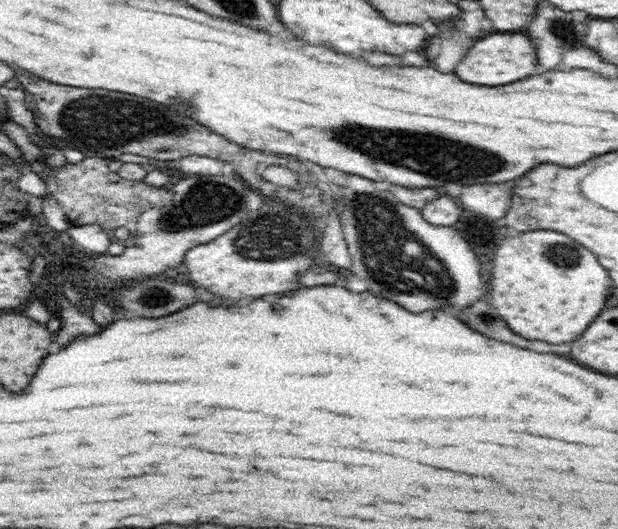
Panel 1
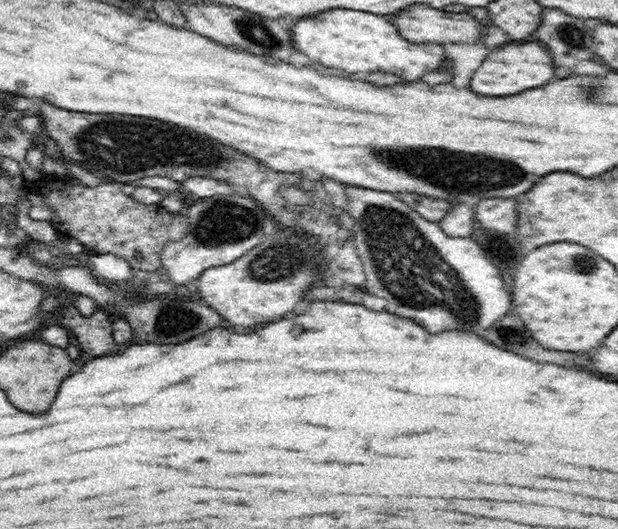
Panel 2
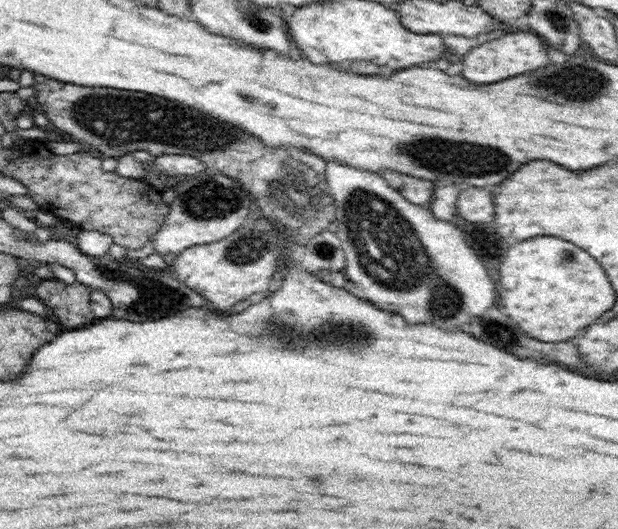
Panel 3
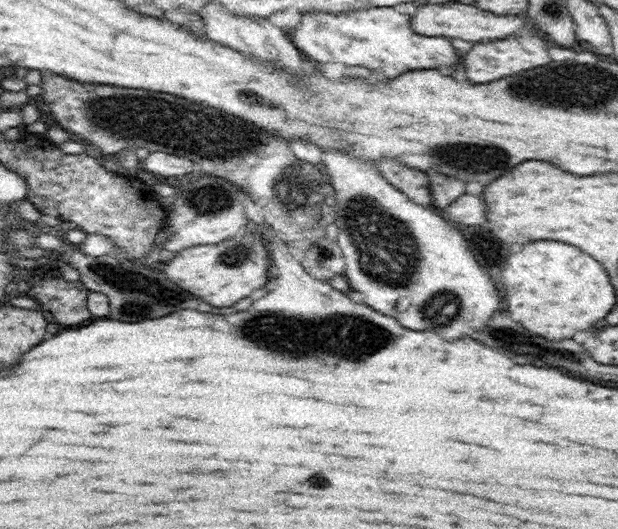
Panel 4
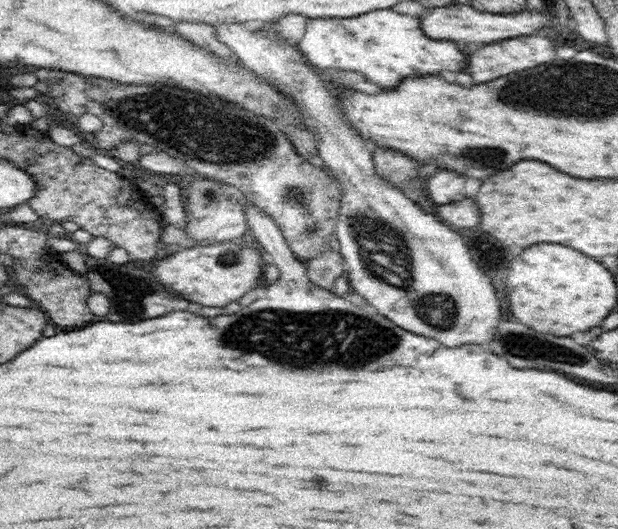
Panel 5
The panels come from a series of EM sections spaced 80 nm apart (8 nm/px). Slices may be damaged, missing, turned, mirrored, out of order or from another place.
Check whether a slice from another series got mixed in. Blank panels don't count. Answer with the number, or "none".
none

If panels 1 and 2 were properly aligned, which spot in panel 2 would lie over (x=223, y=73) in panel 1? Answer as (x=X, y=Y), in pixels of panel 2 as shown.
(x=235, y=94)

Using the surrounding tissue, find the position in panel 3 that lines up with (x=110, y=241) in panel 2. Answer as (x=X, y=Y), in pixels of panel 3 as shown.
(x=93, y=215)

